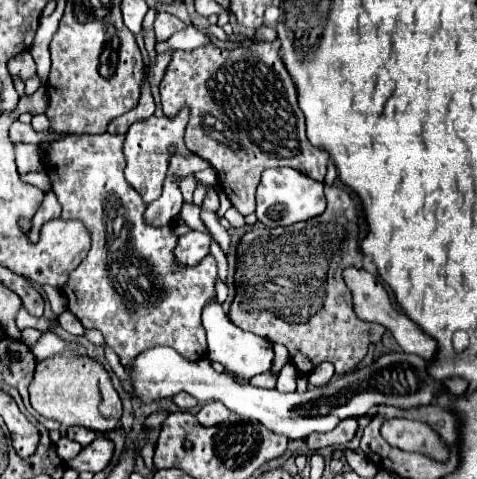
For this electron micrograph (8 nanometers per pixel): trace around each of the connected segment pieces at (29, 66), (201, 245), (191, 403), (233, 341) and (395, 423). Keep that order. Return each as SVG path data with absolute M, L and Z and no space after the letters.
M24 51L24 53L16 55L14 59L10 59L8 69L10 69L12 77L20 77L22 81L28 81L30 77L36 75L36 63L34 63L34 59L28 51Z
M190 231L178 237L178 245L174 249L174 259L180 267L194 267L210 253L210 237L200 231Z
M182 391L178 393L178 395L174 395L174 403L182 409L182 411L188 411L190 407L196 407L196 399L192 397L192 395L186 395L186 391Z
M210 299L210 303L204 307L202 325L204 325L206 333L208 333L208 357L212 361L222 363L224 369L228 373L236 375L238 379L248 381L254 375L266 373L272 367L272 357L274 357L272 343L258 337L258 335L254 335L254 333L242 331L234 323L230 323L230 319L226 317L226 313L222 311L222 307L220 307L220 303L216 299Z
M394 417L386 419L382 425L382 437L404 451L420 451L426 455L432 455L434 459L446 461L448 459L448 449L438 437L438 433L428 427L426 423L420 421L410 421L404 417Z

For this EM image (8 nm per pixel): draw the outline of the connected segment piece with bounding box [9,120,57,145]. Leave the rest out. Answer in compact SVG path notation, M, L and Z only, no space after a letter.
M16 120L11 125L9 137L13 145L19 142L40 145L45 139L57 138L57 134L50 131L34 132L31 124L24 124Z

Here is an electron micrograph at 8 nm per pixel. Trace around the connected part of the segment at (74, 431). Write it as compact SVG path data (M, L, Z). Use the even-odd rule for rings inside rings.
M70 427L66 435L68 435L68 439L80 443L82 447L90 445L96 439L96 433L92 429L86 429L86 427Z

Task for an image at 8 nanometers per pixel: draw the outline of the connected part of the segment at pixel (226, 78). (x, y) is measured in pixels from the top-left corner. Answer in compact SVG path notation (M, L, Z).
M278 41L252 43L250 47L236 47L232 51L224 51L216 45L204 45L192 51L174 51L160 85L160 97L164 115L176 115L180 107L190 109L184 143L192 153L200 155L216 169L218 183L242 215L254 211L254 193L260 183L262 171L268 167L292 167L316 181L324 181L330 157L328 153L310 145L310 141L306 139L304 115L296 103L294 83L280 59Z

